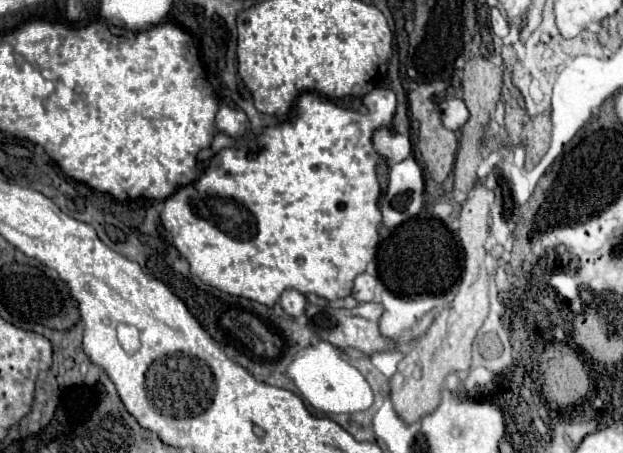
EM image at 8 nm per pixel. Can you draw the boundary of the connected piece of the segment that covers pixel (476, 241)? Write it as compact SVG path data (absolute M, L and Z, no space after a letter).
M479 184L465 200L459 214L459 240L465 250L465 270L461 278L459 292L453 302L441 310L427 330L423 338L419 338L413 348L399 362L397 372L391 378L391 400L397 414L405 422L417 422L421 416L433 412L441 400L443 380L449 372L467 370L471 364L471 344L475 340L477 330L483 326L489 314L489 270L485 266L487 250L485 242L489 236L489 220L491 206L495 202L495 194L485 184Z

